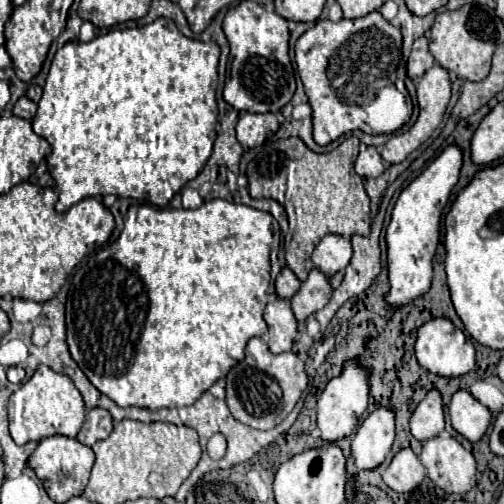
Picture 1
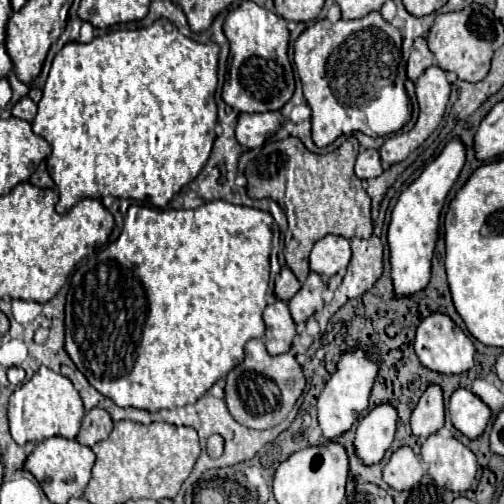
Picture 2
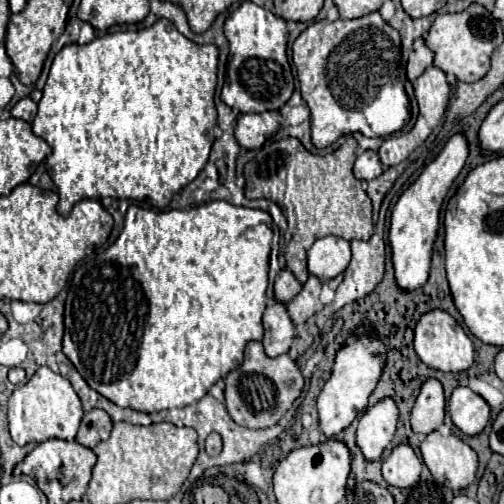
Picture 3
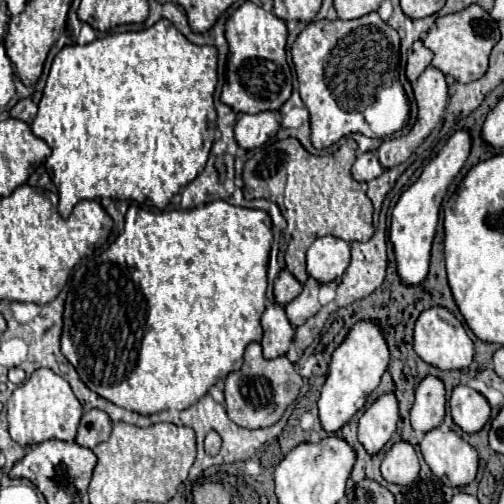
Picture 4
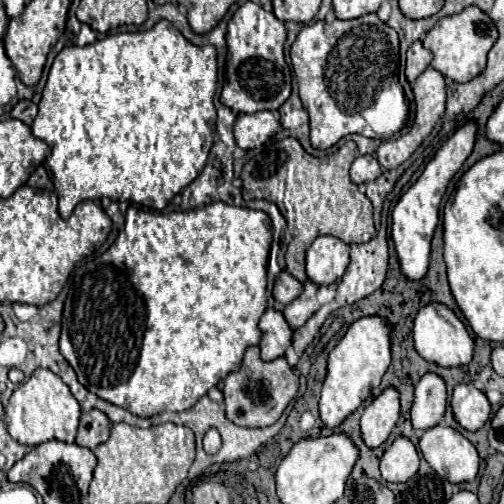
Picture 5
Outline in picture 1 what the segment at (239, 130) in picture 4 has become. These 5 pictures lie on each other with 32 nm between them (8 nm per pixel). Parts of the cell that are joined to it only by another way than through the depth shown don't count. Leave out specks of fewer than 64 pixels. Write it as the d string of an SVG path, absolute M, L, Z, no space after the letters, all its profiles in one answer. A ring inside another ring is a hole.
M242 112L236 124L236 137L244 148L256 148L262 146L266 138L270 138L278 128L280 128L278 118L272 112L268 114Z

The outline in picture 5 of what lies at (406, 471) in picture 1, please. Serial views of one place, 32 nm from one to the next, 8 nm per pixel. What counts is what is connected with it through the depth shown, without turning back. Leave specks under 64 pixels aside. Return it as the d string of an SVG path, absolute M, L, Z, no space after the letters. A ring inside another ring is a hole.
M398 438L382 456L380 462L380 472L386 482L398 482L404 484L412 476L416 476L420 466L418 452L414 444L408 438Z

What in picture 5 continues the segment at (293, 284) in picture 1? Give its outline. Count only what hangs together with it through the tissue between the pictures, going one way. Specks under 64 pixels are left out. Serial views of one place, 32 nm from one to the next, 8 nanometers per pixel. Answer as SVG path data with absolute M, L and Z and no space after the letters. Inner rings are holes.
M282 270L274 282L274 300L280 304L290 304L302 292L302 284L286 270Z

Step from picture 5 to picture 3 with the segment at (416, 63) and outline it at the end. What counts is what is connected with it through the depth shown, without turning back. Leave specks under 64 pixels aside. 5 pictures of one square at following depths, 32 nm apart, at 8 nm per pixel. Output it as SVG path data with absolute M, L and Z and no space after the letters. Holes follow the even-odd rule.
M418 38L414 42L414 52L410 54L408 58L408 66L406 66L406 72L408 72L408 80L414 82L428 66L432 66L432 50L428 50L428 46L424 44L422 38Z

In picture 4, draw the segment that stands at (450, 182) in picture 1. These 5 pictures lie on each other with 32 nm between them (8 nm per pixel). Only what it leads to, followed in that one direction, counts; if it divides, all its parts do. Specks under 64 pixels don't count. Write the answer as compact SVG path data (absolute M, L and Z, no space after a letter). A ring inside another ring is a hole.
M460 130L444 144L438 156L424 168L420 178L396 202L390 220L390 242L396 256L396 272L402 284L422 284L426 280L430 266L430 248L436 236L442 198L446 196L450 182L462 170L468 154L470 154L470 134L468 130Z

